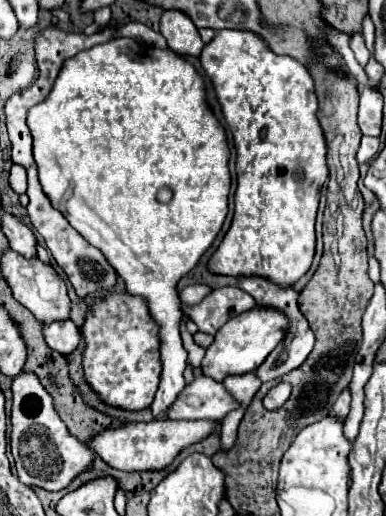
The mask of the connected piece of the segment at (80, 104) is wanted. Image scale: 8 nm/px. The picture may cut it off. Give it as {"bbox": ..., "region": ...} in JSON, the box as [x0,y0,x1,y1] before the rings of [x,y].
{"bbox":[28,37,230,419],"region":[[[120,37],[120,39],[114,39],[114,41],[104,43],[104,45],[94,45],[92,49],[80,51],[78,55],[68,59],[64,63],[48,99],[44,99],[42,103],[38,103],[30,109],[28,127],[30,127],[32,139],[34,139],[34,159],[38,165],[38,177],[40,177],[40,183],[44,187],[44,193],[48,195],[52,205],[58,211],[62,211],[62,215],[66,215],[70,225],[86,241],[90,241],[94,247],[98,247],[106,255],[106,259],[110,259],[112,267],[118,271],[118,277],[124,279],[128,293],[138,295],[138,297],[148,301],[150,315],[160,327],[158,337],[160,337],[160,353],[162,353],[162,379],[160,379],[160,387],[156,391],[156,397],[152,401],[152,413],[156,419],[164,417],[166,409],[170,407],[170,403],[174,403],[176,395],[184,387],[182,373],[184,373],[186,357],[188,357],[188,353],[182,345],[182,339],[180,339],[180,319],[184,313],[182,313],[180,297],[176,291],[176,283],[180,281],[180,277],[184,277],[186,273],[190,273],[196,267],[200,257],[206,253],[206,249],[216,239],[216,235],[226,219],[226,213],[228,213],[228,193],[230,193],[228,159],[230,159],[230,151],[228,151],[224,127],[218,123],[218,119],[214,117],[212,109],[206,103],[202,77],[196,73],[196,69],[188,61],[184,61],[182,57],[178,57],[170,49],[158,49],[158,47],[152,47],[146,43],[138,43],[134,39]]]}

